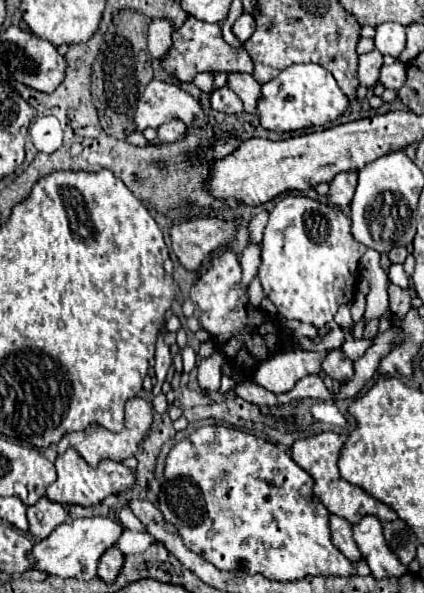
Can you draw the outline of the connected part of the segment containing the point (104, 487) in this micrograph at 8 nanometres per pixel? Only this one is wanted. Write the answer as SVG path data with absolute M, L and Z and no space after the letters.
M68 447L64 455L56 457L54 467L56 467L58 479L46 489L46 497L60 505L94 505L94 503L100 503L108 495L114 495L114 493L120 493L120 491L132 487L132 483L134 483L132 471L128 467L124 467L122 463L104 459L98 467L90 467L80 457L80 453L72 447Z

